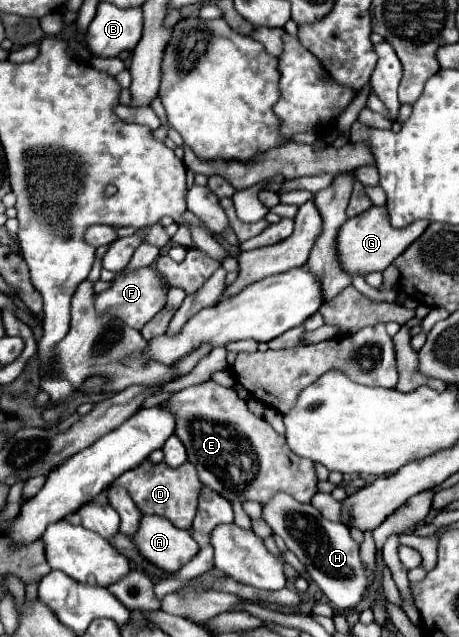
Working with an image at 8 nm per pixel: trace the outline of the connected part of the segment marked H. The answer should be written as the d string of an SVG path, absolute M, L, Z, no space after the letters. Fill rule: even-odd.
M274 493L274 497L262 505L262 517L272 527L272 533L280 535L306 567L308 577L320 587L328 601L338 609L356 607L368 591L370 579L358 557L358 545L352 541L348 527L328 521L310 503L300 503L288 493Z

